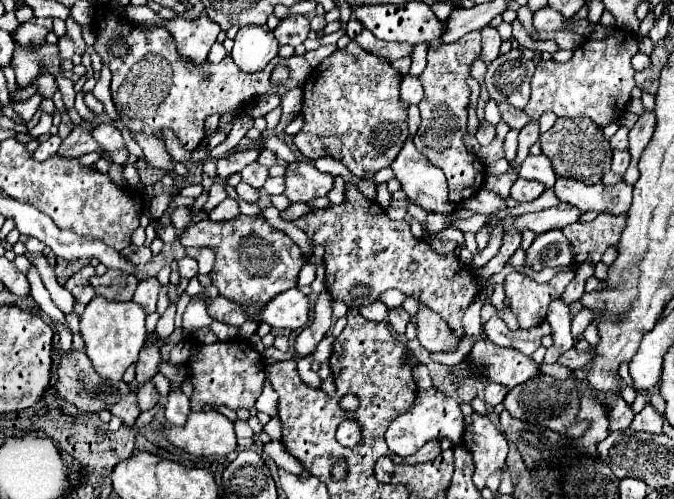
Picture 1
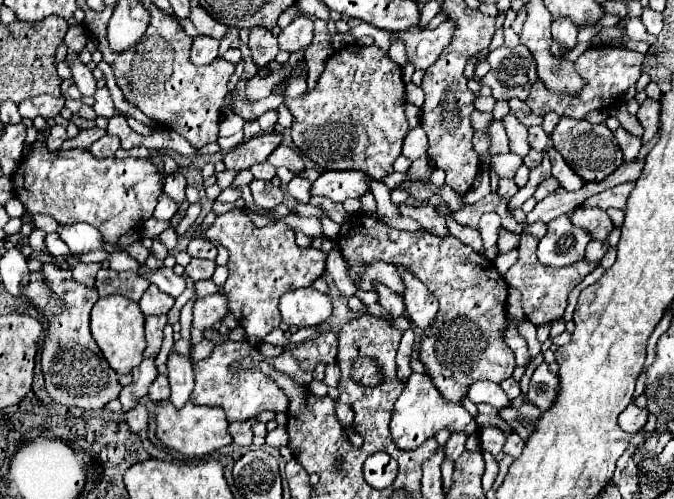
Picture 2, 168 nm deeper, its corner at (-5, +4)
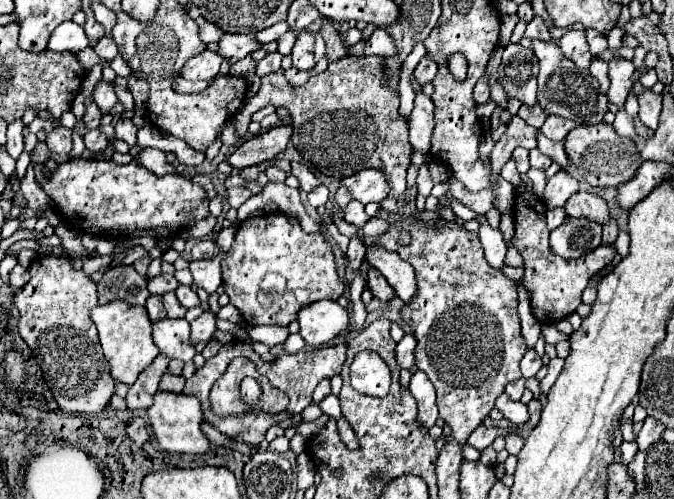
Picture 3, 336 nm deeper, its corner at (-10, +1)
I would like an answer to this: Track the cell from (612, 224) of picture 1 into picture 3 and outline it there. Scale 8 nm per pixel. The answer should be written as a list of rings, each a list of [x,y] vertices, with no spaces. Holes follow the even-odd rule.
[[[578,191],[574,193],[566,205],[564,205],[566,213],[570,217],[576,219],[588,219],[594,221],[598,225],[606,225],[610,221],[610,213],[608,213],[608,205],[602,197],[598,197],[596,193],[586,193],[586,191]]]

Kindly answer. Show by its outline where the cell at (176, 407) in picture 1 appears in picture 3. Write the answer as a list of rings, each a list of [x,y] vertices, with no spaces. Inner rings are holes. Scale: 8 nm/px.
[[[186,319],[156,321],[152,325],[152,335],[160,353],[170,359],[190,361],[196,353],[190,343],[190,323]]]

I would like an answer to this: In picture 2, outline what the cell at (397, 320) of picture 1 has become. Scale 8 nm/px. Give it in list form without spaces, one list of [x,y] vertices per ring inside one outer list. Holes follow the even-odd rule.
[[[375,282],[373,288],[375,288],[377,296],[379,296],[379,304],[381,304],[393,318],[403,316],[405,306],[403,306],[403,296],[401,296],[401,294],[393,292],[391,288],[387,288],[387,286],[381,284],[381,282]]]

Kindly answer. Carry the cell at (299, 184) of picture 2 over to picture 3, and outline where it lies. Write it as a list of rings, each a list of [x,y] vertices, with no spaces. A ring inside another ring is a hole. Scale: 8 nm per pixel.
[[[318,185],[316,189],[312,189],[308,193],[308,201],[312,207],[322,207],[328,201],[328,187],[326,185]]]

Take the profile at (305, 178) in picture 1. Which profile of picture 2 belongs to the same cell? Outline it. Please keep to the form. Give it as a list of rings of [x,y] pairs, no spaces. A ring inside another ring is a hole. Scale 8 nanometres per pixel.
[[[363,170],[323,172],[311,186],[311,194],[327,196],[333,202],[345,202],[347,198],[361,198],[369,192],[369,174]]]

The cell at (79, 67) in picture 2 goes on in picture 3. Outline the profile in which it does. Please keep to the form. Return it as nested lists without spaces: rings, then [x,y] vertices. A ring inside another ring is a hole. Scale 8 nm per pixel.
[[[100,79],[100,81],[94,85],[94,89],[92,89],[92,99],[94,99],[94,103],[96,103],[104,113],[118,101],[112,83],[108,83],[108,81],[104,81],[104,79]]]

